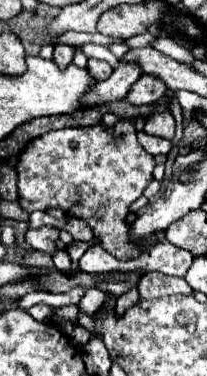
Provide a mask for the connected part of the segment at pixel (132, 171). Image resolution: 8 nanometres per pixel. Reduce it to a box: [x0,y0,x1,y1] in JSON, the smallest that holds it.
[16,119,154,261]

